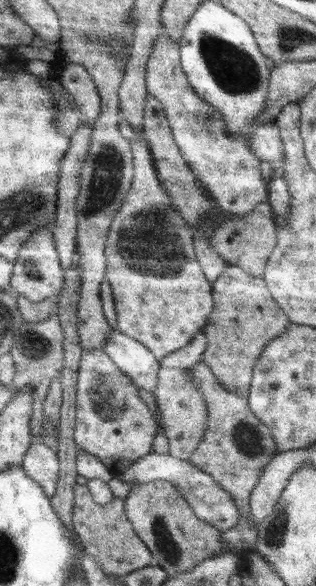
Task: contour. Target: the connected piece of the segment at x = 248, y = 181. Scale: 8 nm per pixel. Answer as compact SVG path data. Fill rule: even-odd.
M163 30L153 43L146 64L145 80L146 91L164 108L175 144L185 163L207 189L209 196L213 197L221 213L243 217L251 213L258 202L268 202L267 183L261 178L259 160L255 160L243 137L228 135L222 114L193 90L180 63L179 45Z

